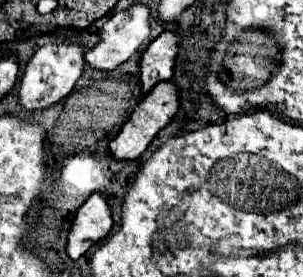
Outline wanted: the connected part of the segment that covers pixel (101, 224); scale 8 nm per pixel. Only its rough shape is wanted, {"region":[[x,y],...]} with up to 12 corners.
{"region":[[105,196],[77,210],[67,256],[81,258],[113,226]]}

